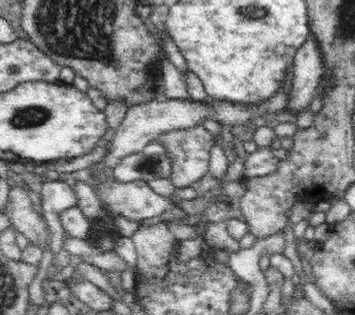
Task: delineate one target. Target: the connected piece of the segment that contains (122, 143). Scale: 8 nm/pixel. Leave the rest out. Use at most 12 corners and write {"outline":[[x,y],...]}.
{"outline":[[288,93],[258,105],[186,99],[129,107],[95,173],[183,128],[247,126],[280,114]]}

